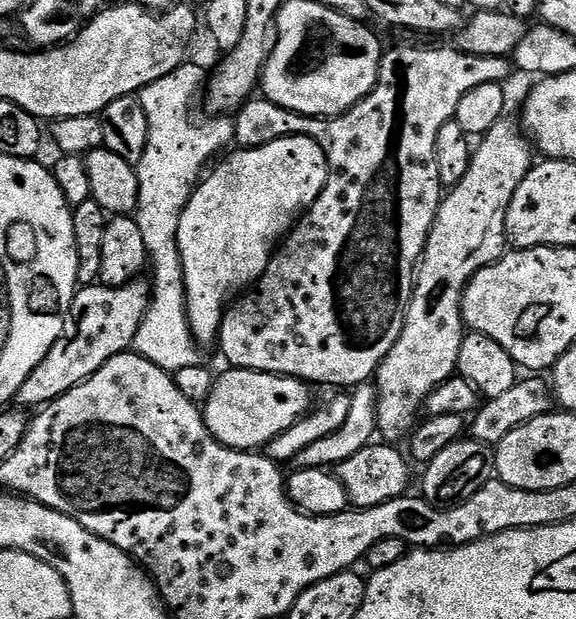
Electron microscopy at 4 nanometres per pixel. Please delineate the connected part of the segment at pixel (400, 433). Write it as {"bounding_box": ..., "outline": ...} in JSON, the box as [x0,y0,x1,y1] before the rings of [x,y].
{"bounding_box":[374,117,534,445],"outline":[[[511,117],[500,119],[498,125],[494,125],[494,129],[487,131],[475,144],[472,164],[466,177],[462,177],[462,181],[458,181],[458,185],[441,198],[434,225],[424,246],[424,254],[421,255],[418,264],[416,286],[412,288],[412,300],[408,306],[404,328],[374,376],[374,384],[379,392],[376,430],[381,440],[392,445],[407,440],[421,418],[422,408],[430,393],[434,393],[434,389],[438,389],[442,381],[457,374],[458,353],[462,349],[462,341],[466,334],[462,313],[464,290],[483,267],[497,263],[500,256],[505,254],[506,213],[510,209],[510,201],[518,185],[522,185],[522,181],[534,166],[532,155],[534,156],[533,144],[522,130],[521,124],[517,120],[515,123]]]}

